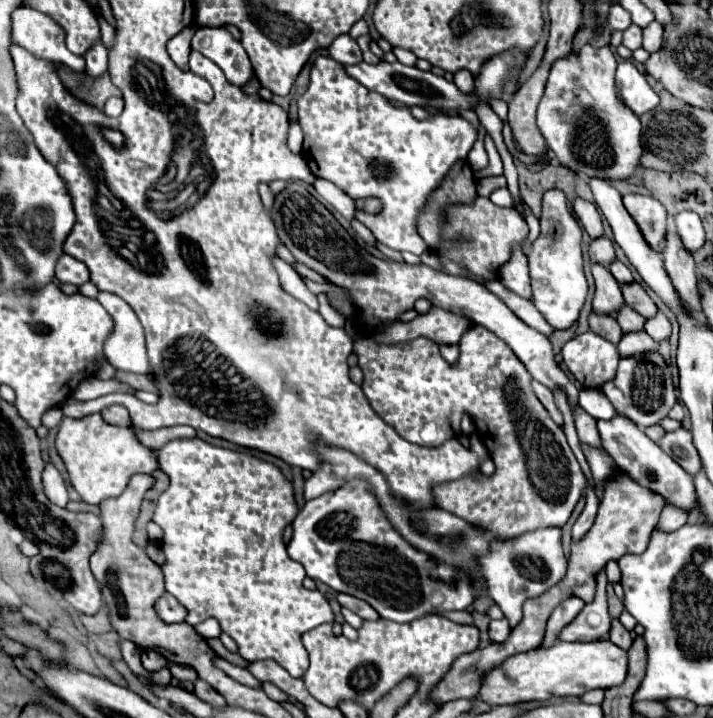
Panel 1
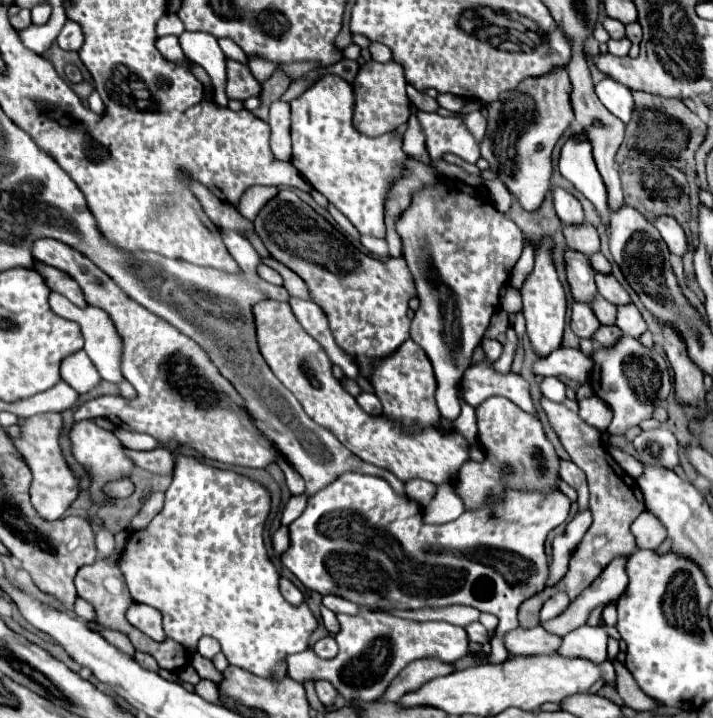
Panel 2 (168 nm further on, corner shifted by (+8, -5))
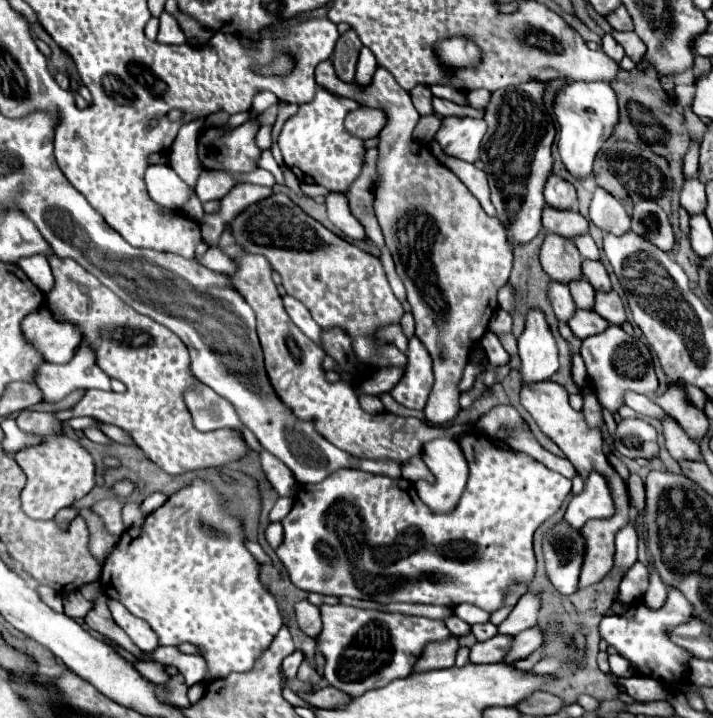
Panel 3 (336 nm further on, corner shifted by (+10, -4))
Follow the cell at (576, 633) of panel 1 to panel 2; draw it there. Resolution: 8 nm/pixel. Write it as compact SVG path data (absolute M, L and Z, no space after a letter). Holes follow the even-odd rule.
M532 627L532 629L514 629L506 633L504 647L510 657L518 655L552 655L560 647L560 637L542 631L542 627Z

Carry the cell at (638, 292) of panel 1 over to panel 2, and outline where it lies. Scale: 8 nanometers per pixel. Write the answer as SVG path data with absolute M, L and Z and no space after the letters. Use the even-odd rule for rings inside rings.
M596 273L596 287L598 287L598 293L612 305L628 305L630 303L630 295L622 289L622 285L614 279L614 275L598 275Z

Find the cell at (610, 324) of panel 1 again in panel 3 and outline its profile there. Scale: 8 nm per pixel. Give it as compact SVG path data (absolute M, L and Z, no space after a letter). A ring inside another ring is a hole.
M552 282L550 298L552 298L552 306L554 306L558 320L566 324L576 314L576 304L572 302L572 294L570 294L568 286L564 286L560 282Z

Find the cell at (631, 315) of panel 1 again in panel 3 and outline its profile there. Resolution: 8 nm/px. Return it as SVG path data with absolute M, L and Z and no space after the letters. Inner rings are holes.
M580 278L580 282L570 282L572 298L580 310L592 310L596 302L596 292L592 286L586 282L586 278Z

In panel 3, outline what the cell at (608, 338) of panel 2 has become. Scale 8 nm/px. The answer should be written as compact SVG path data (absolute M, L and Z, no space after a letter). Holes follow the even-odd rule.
M576 310L576 318L572 318L572 322L568 322L568 326L572 328L572 332L578 338L588 338L594 334L600 334L608 328L608 322L604 318L600 318L600 314L590 312L590 310Z

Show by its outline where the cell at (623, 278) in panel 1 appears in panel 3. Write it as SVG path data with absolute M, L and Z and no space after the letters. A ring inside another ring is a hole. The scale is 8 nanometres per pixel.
M588 234L576 238L574 244L576 244L576 248L580 250L582 258L586 258L586 260L600 260L600 250L598 250L598 246L594 244L594 240L592 240Z

